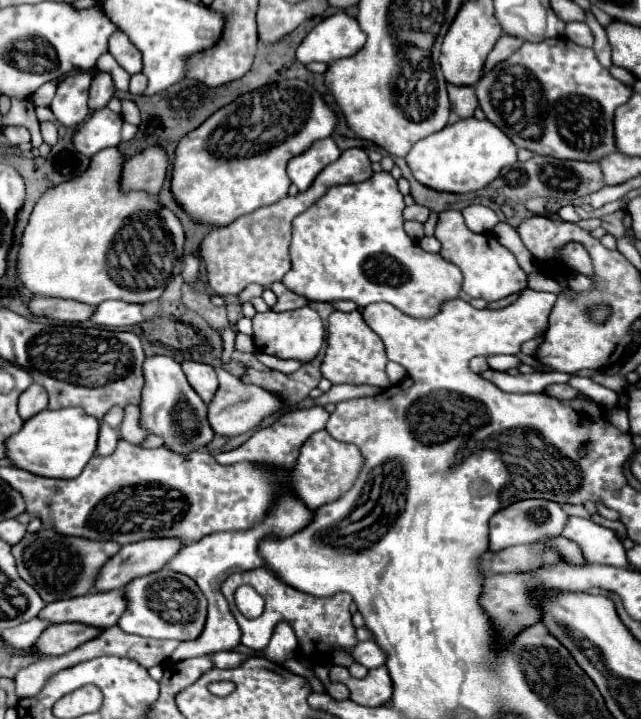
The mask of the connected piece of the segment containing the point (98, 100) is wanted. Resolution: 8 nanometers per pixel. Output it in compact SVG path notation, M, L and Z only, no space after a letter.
M96 72L96 76L92 78L92 84L90 84L90 100L88 100L88 106L90 110L98 110L98 108L104 108L108 104L108 100L114 96L114 82L112 82L112 76L108 72Z

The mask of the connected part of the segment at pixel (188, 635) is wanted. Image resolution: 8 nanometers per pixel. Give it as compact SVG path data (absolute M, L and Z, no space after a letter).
M164 568L154 574L132 580L124 588L124 592L128 608L118 622L118 626L124 632L154 640L180 640L180 642L196 640L202 634L206 622L206 598L192 578Z

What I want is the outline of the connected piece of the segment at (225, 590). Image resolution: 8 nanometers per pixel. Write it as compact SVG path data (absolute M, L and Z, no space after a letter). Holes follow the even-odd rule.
M256 568L256 570L232 574L228 580L222 582L220 592L228 600L230 610L232 610L232 614L236 616L236 620L240 624L242 644L246 648L266 648L278 622L294 624L294 628L296 628L294 632L296 632L296 638L298 638L300 654L308 656L308 660L314 660L314 662L318 658L328 658L336 648L350 648L350 646L354 646L358 642L354 638L352 616L350 616L350 610L348 610L348 606L352 604L352 596L350 594L334 594L332 598L316 598L316 596L310 596L306 592L300 592L300 590L284 584L268 568ZM242 584L252 586L266 602L264 614L260 618L256 618L256 620L244 620L244 616L238 614L238 610L236 610L234 592Z

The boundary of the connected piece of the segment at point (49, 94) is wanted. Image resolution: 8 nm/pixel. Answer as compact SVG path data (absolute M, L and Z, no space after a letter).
M54 82L42 84L42 86L34 92L34 96L32 96L32 104L34 104L34 106L50 106L54 98L54 92L56 92Z

